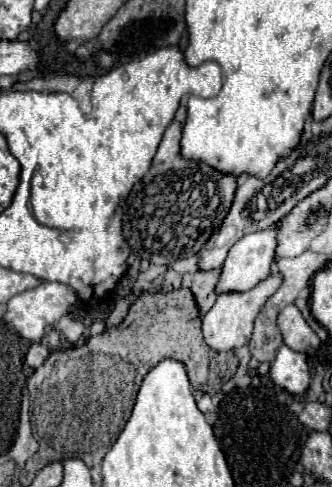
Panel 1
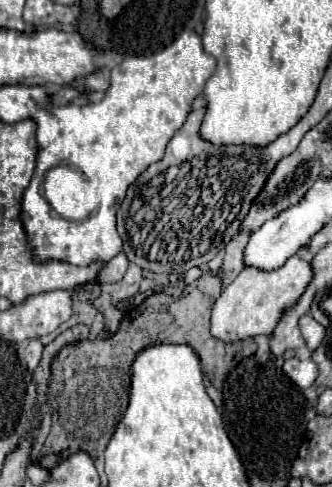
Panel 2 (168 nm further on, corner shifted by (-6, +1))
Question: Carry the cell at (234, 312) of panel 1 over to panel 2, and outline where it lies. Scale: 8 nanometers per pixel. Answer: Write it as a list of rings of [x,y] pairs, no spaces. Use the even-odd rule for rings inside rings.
[[[290,257],[280,269],[270,273],[246,267],[216,299],[212,309],[212,335],[224,343],[236,343],[256,335],[270,335],[282,311],[304,293],[310,279],[310,263],[298,257]]]

